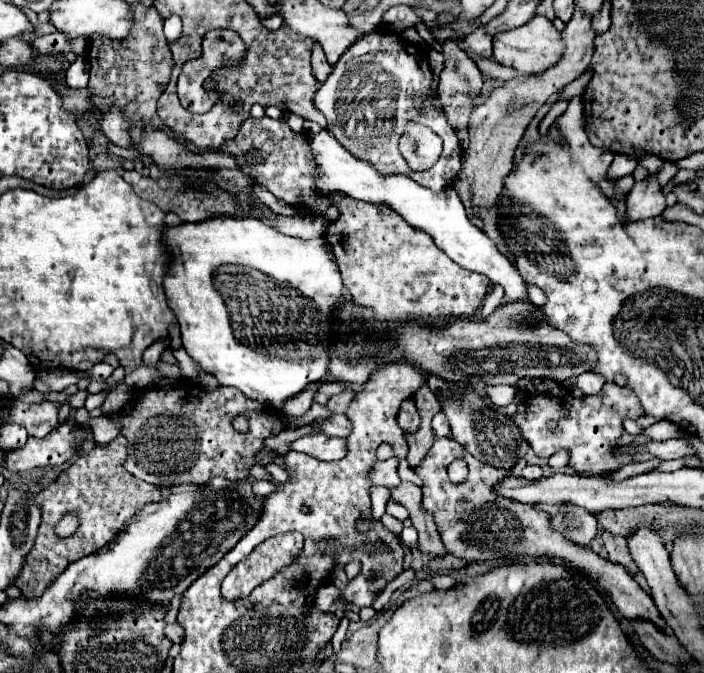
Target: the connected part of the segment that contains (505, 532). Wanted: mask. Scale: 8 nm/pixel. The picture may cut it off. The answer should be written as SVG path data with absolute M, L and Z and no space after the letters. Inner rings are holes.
M435 435L427 457L413 469L415 475L423 481L423 501L421 507L433 513L435 525L439 529L441 541L447 553L465 559L465 561L497 561L497 559L523 559L523 557L549 557L549 559L563 559L569 563L571 569L589 577L599 591L609 595L613 605L619 613L627 619L647 619L653 621L659 629L665 629L665 621L661 619L651 595L647 595L633 577L625 571L625 567L615 565L597 553L565 539L551 523L549 513L541 511L535 505L519 503L513 499L499 497L495 493L495 485L509 473L507 469L497 469L493 465L481 463L473 459L457 441L449 437ZM455 457L463 457L469 465L469 477L453 485L447 477L447 467Z

